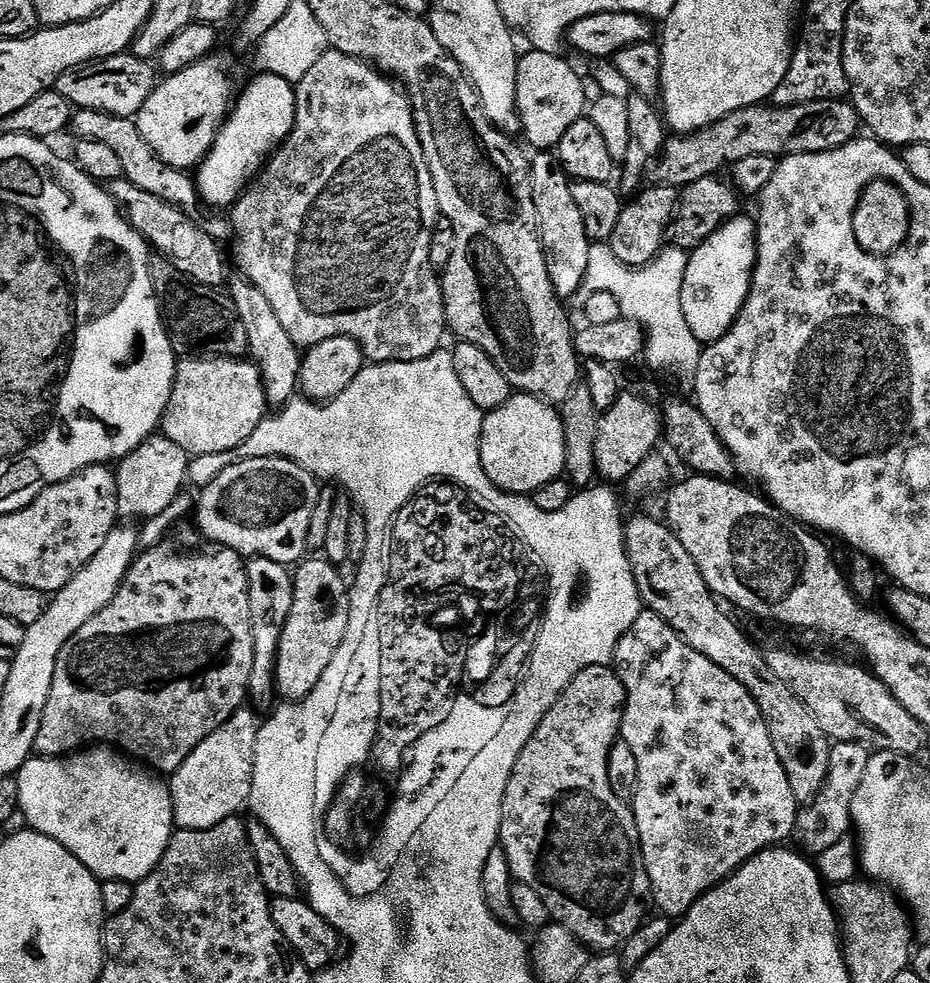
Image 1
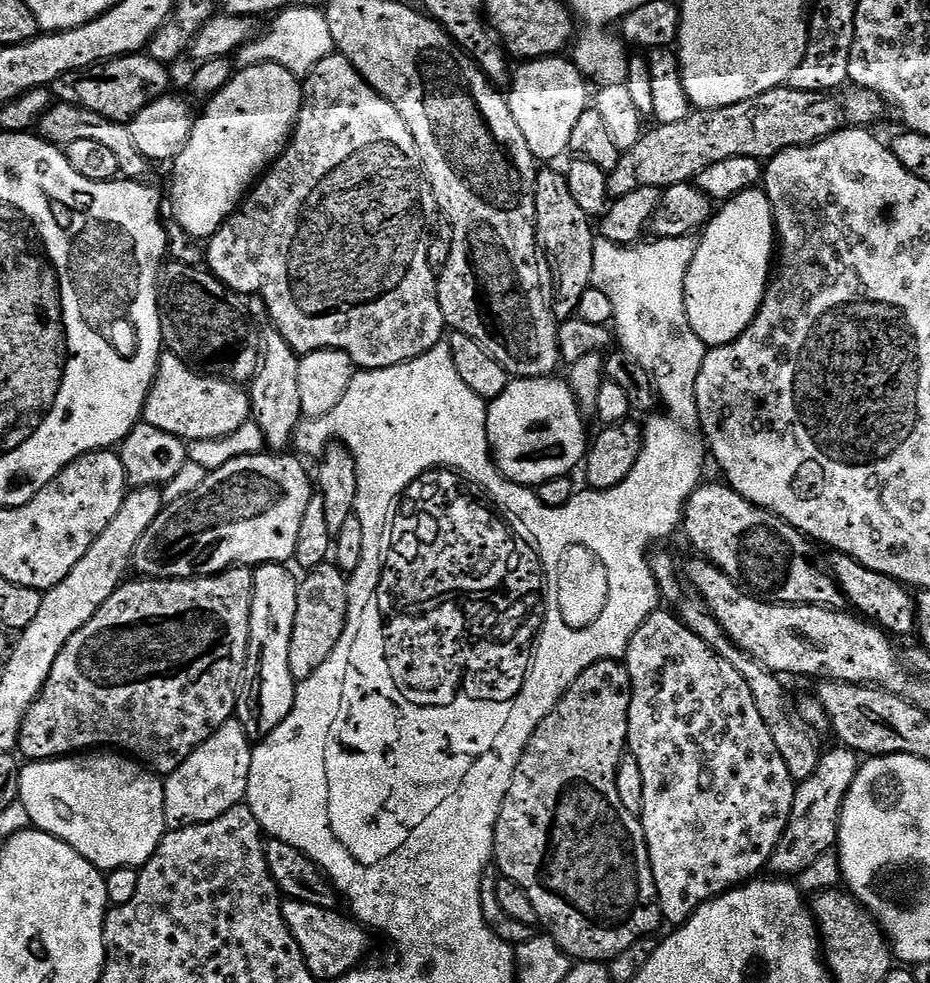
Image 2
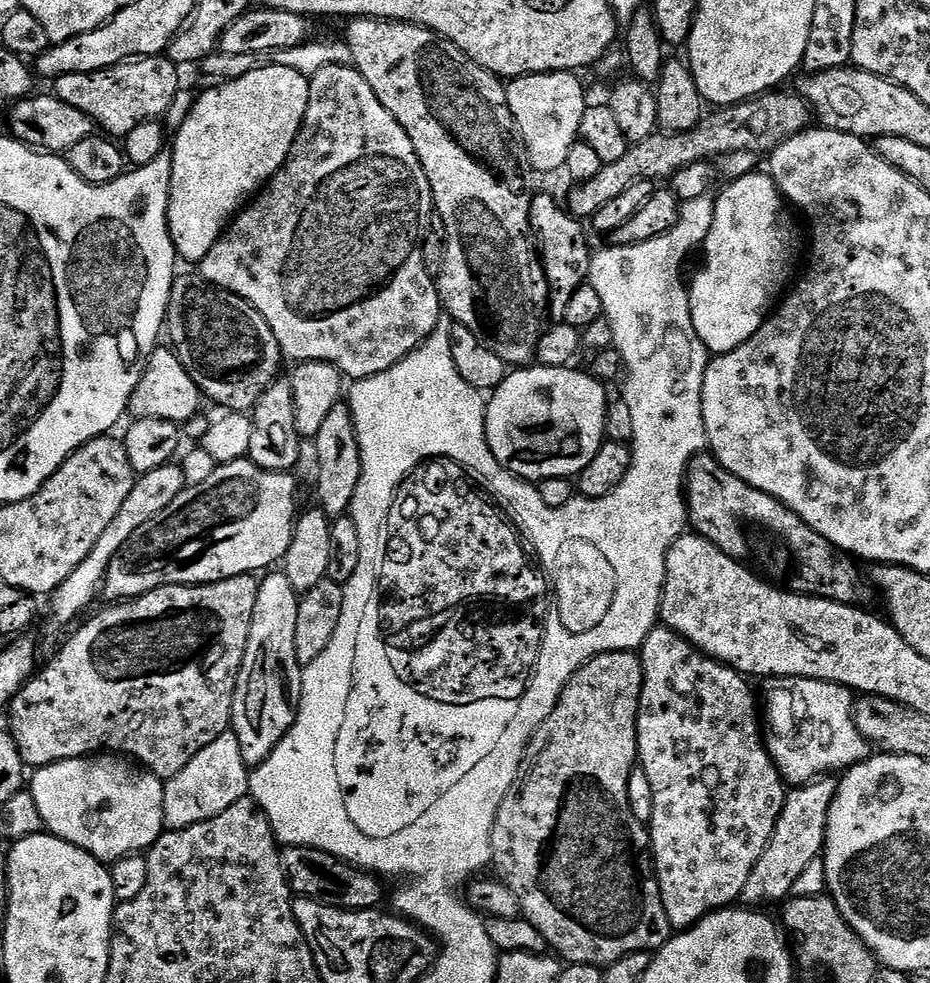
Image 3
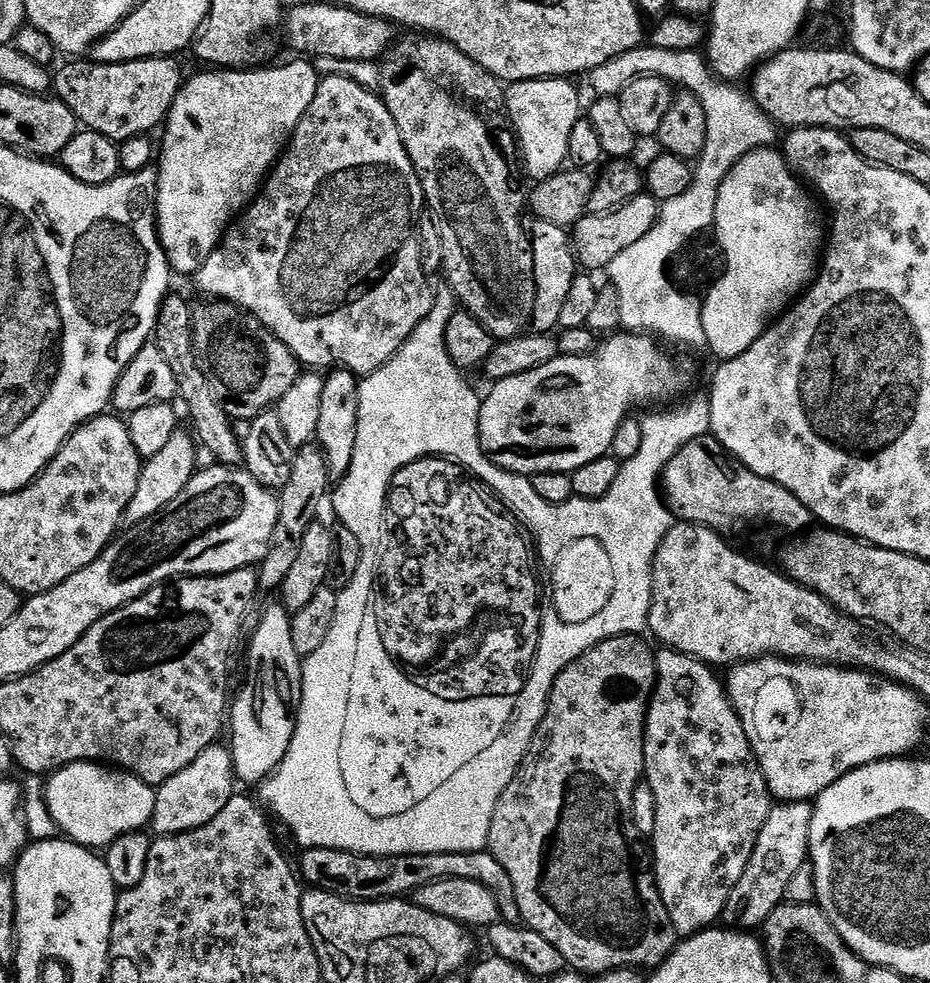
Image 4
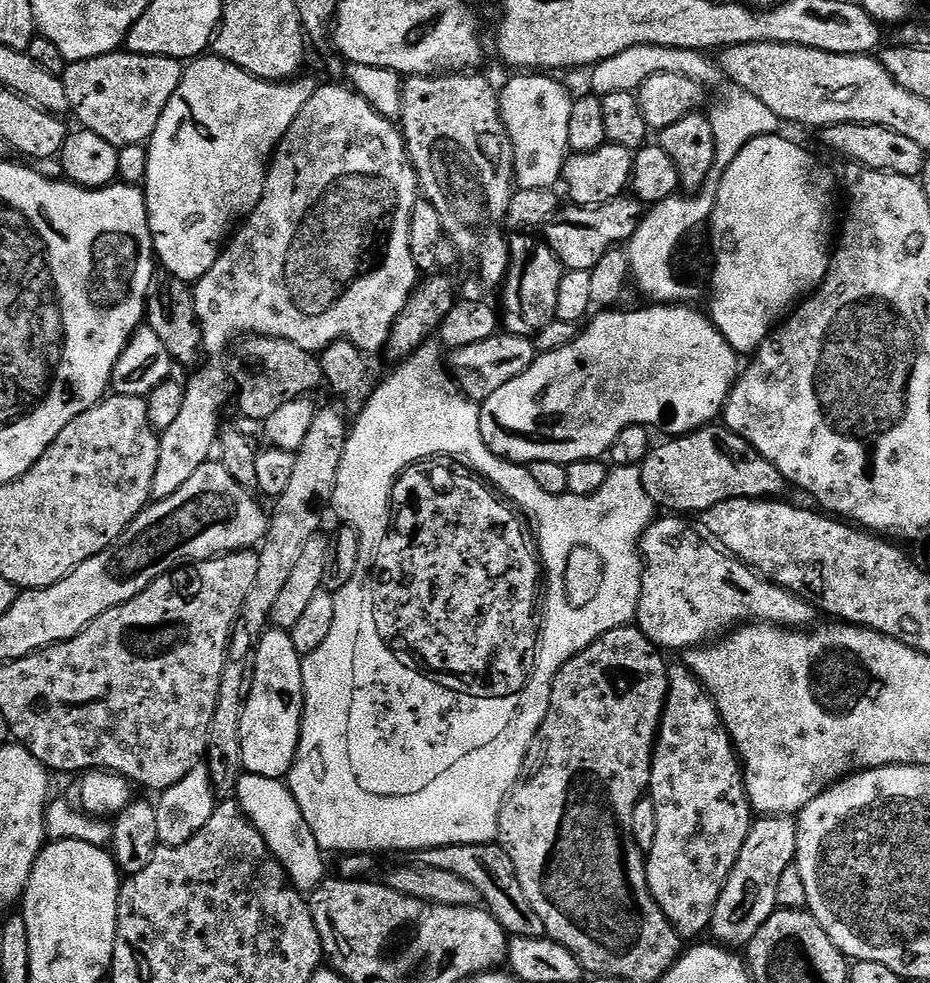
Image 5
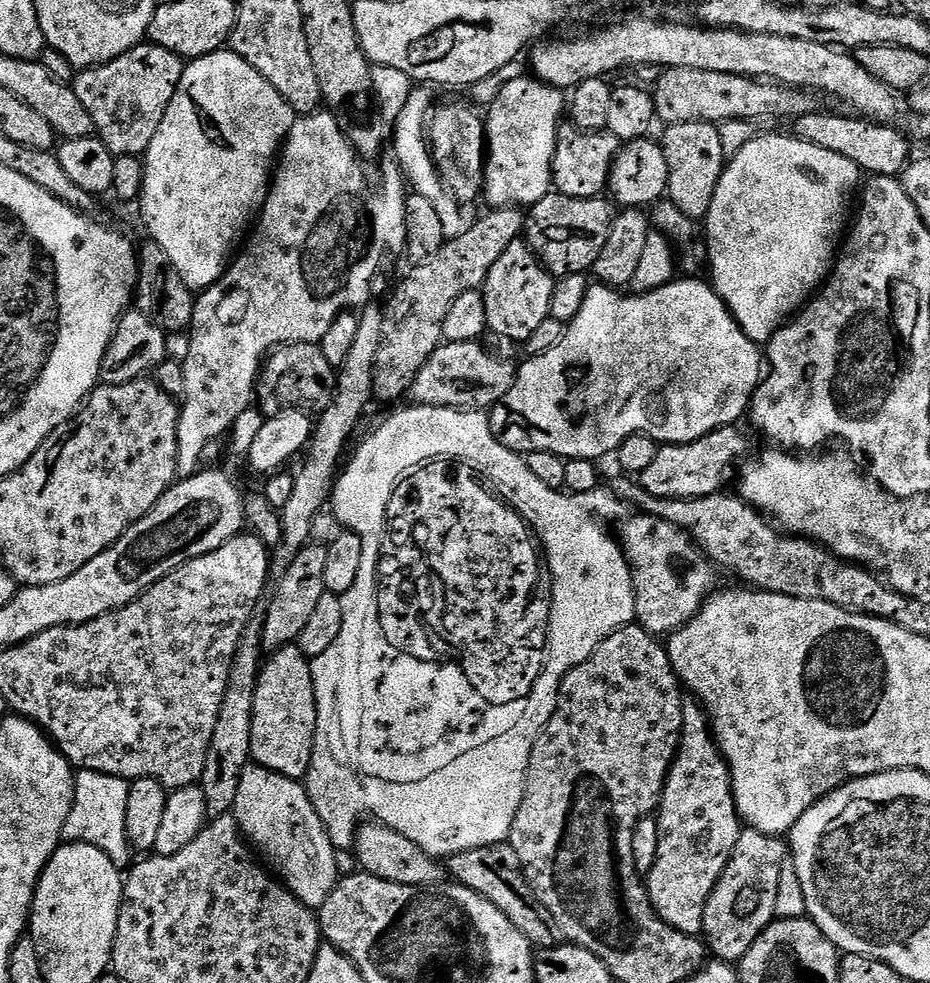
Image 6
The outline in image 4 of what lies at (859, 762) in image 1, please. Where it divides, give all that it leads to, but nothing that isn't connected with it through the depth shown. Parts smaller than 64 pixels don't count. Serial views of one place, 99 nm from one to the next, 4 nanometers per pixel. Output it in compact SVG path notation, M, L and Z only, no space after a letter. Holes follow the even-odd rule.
M785 800L773 803L766 826L758 834L754 854L746 862L746 871L738 878L738 886L730 890L723 919L736 930L756 930L764 925L775 908L785 903L786 888L794 874L809 863L808 843L813 805L807 800Z

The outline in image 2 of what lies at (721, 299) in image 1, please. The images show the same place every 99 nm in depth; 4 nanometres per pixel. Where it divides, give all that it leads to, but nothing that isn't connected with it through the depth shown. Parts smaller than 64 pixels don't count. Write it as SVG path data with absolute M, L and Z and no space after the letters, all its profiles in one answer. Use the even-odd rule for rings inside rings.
M754 187L727 201L721 208L724 209L713 215L699 237L684 283L684 301L690 326L706 346L733 344L754 322L768 293L770 277L774 272L774 253L778 248L776 215L772 213L772 201L767 191Z

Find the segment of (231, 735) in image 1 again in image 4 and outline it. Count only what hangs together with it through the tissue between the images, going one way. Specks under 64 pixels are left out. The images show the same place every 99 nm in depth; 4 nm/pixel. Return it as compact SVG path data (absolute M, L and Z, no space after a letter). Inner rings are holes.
M223 743L211 744L186 770L174 774L166 783L156 788L156 801L152 815L151 831L156 836L177 836L183 832L193 832L218 818L226 802L234 795L234 773L232 770L231 747Z

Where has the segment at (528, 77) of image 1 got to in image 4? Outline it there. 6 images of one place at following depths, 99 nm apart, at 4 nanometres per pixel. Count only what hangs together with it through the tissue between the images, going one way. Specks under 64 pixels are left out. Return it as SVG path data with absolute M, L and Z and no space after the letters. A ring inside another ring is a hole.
M553 78L550 80L523 80L517 84L508 84L506 88L506 111L509 121L515 131L516 139L518 141L519 151L522 153L522 164L528 172L533 176L533 181L539 182L544 180L547 176L552 176L554 173L561 171L565 167L568 160L568 147L570 146L570 130L574 130L574 122L582 119L582 108L580 112L580 96L576 93L576 88L571 79L568 78Z

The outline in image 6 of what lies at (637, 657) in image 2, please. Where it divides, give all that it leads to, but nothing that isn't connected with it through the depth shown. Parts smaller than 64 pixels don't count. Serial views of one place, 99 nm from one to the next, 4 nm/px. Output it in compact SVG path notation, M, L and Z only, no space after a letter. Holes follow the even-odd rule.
M685 703L680 745L668 771L656 825L658 858L654 858L654 866L646 874L648 897L654 910L662 918L662 922L674 926L674 930L682 934L700 936L704 930L706 902L710 902L710 894L714 894L714 886L718 886L718 878L722 878L734 854L734 846L738 846L742 821L732 793L732 771L728 769L728 764L724 761L719 746L716 745L716 738L708 722L708 713L699 703Z

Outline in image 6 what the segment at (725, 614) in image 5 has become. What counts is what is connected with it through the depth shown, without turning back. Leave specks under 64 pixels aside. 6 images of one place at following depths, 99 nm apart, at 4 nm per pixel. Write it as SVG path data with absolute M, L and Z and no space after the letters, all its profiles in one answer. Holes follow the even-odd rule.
M635 515L618 531L628 569L632 571L636 595L635 623L653 636L664 638L691 622L704 601L712 595L714 565L678 526L657 516Z

